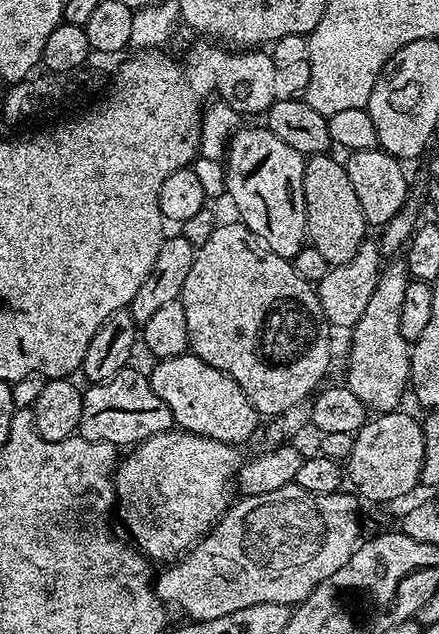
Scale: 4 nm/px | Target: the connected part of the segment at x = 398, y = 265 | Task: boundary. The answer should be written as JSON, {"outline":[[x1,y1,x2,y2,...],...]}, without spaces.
{"outline":[[395,257,391,263,382,268,377,281,377,289,373,289,373,297,369,297,369,305,365,305,365,313,361,313,361,321,350,328,351,348,347,351,347,379,345,386,355,394,358,400,367,406,368,412,382,413,396,410,403,399,403,394,408,394,409,380,411,377,411,349,412,344,401,337,401,307,405,302,405,291,409,282,407,265,402,258]]}

